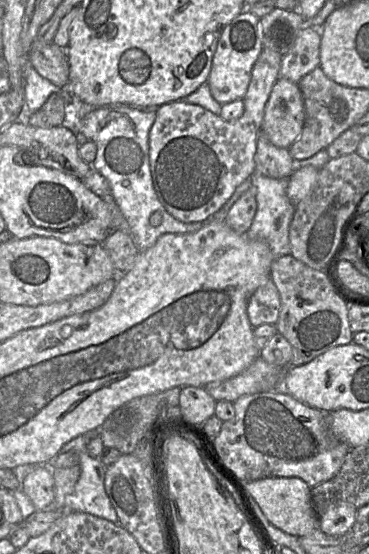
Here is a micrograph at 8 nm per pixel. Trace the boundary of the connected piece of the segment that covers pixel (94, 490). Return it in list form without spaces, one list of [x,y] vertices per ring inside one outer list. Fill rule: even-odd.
[[[77,436],[65,443],[50,462],[54,462],[57,456],[69,450],[79,454],[81,474],[74,490],[66,497],[65,511],[88,513],[121,526],[117,513],[105,492],[106,466],[98,458],[90,456],[86,449],[85,436]]]

